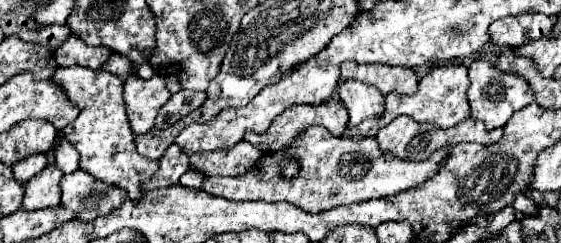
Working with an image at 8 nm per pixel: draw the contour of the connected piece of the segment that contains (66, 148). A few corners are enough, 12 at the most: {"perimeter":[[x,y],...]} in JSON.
{"perimeter":[[62,133],[55,138],[56,165],[64,174],[80,167],[78,152]]}

